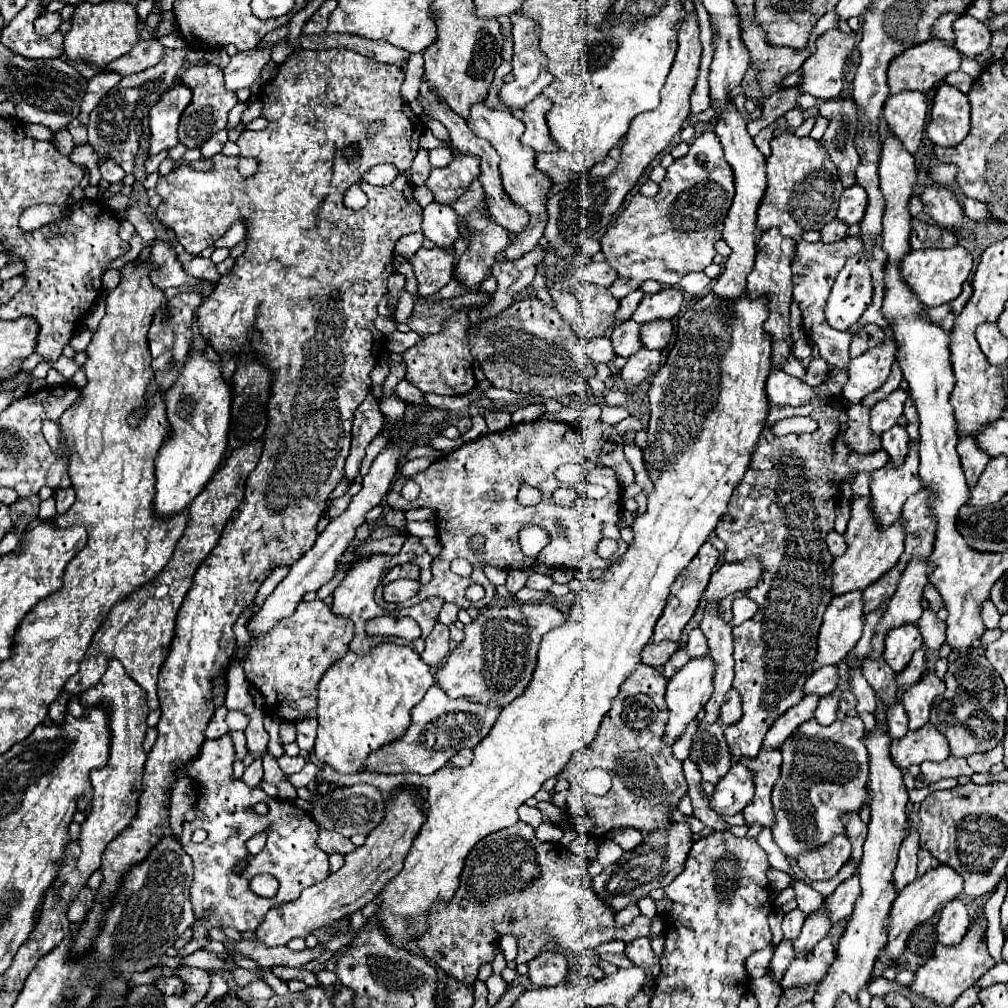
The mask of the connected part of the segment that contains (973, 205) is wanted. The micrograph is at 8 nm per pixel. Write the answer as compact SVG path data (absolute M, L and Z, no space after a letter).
M964 198L964 214L972 222L990 222L992 220L986 204L972 200L972 198Z

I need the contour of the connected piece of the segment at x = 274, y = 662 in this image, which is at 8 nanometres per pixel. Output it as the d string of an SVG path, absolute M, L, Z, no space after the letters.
M322 600L300 602L292 616L282 618L270 632L254 638L250 654L244 660L246 678L264 696L264 710L272 718L298 722L316 718L318 682L322 674L348 652L348 642L354 638L354 624L336 616Z

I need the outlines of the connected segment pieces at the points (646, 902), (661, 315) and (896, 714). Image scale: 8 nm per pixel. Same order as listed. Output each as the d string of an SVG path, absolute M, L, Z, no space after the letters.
M646 896L639 900L637 905L641 914L645 915L646 917L653 919L657 916L655 901L650 896Z
M664 288L658 294L646 294L632 314L632 320L638 324L654 320L672 320L682 306L682 292L678 288Z
M898 702L896 706L890 706L886 710L886 728L888 728L888 734L892 738L902 738L906 732L908 732L908 716L906 716L906 710L902 708L902 704Z

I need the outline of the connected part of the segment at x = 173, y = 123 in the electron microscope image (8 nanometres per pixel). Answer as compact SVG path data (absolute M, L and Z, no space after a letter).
M178 84L150 108L150 156L170 150L178 144L178 122L190 100L192 92Z

